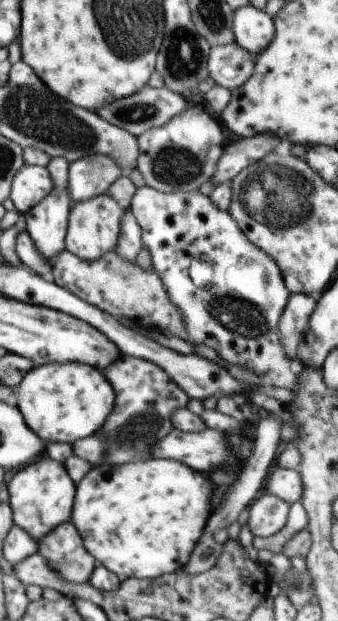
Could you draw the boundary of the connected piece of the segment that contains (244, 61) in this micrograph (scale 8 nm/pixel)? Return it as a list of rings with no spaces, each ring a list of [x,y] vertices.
[[[234,42],[211,47],[207,63],[210,78],[231,90],[244,85],[252,77],[255,57]]]

